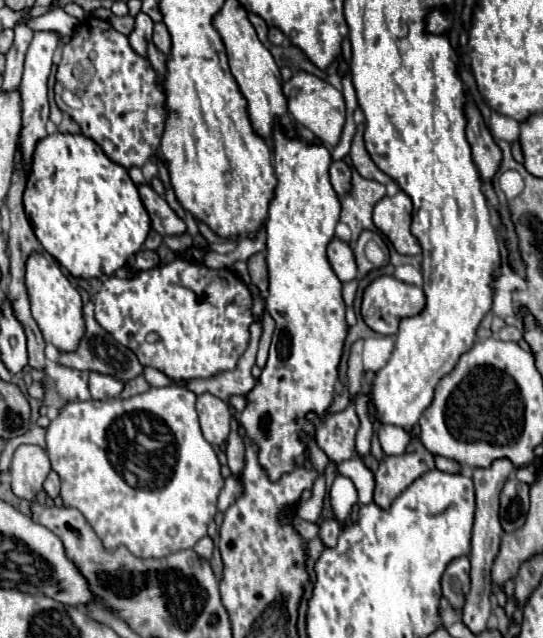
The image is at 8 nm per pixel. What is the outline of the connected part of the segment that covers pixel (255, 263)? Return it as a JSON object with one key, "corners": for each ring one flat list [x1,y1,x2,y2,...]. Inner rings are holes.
{"corners":[[255,253,253,257,249,257,247,261,249,265,249,275,251,275,251,283,255,283,261,291,261,295,265,297,267,295,267,285,269,285,269,279,267,279,267,263,265,263,265,253]]}

